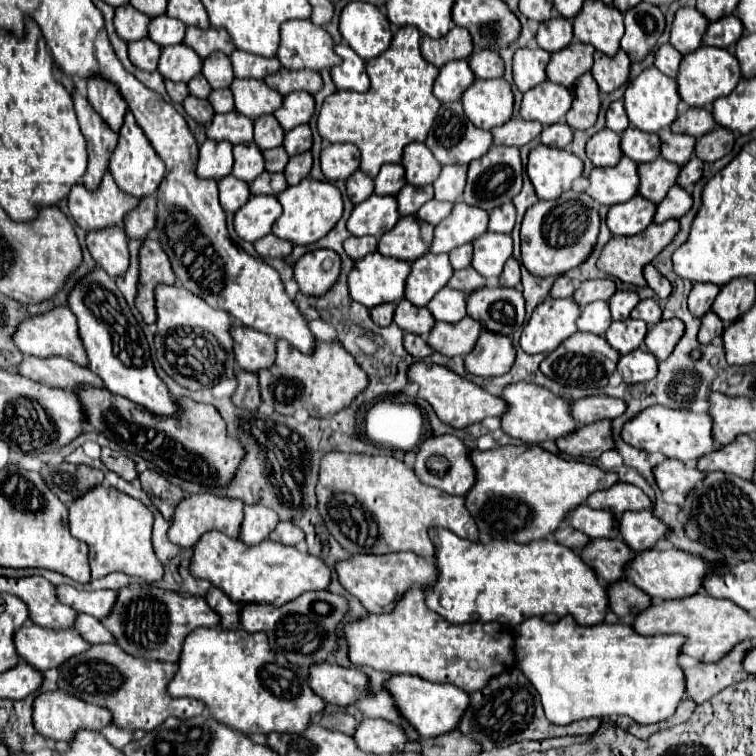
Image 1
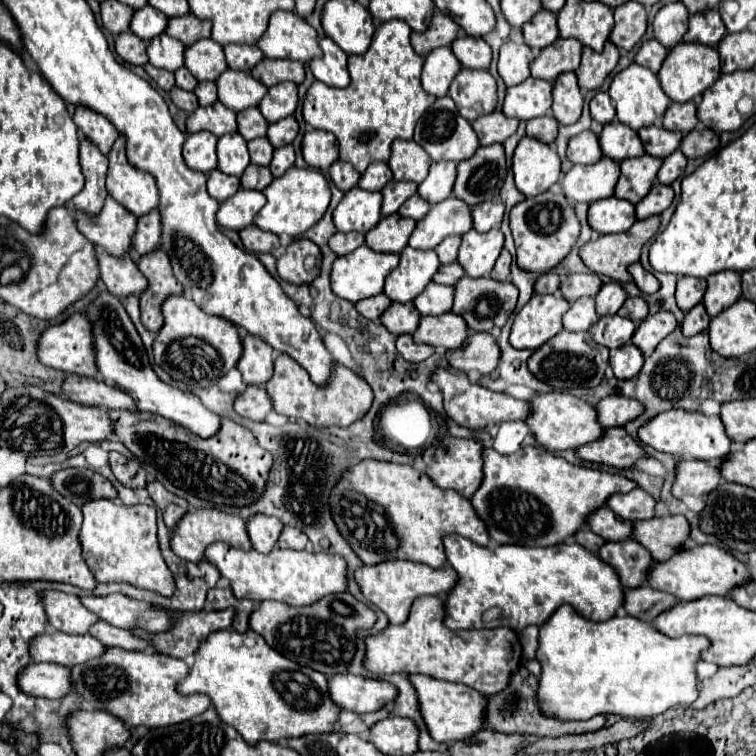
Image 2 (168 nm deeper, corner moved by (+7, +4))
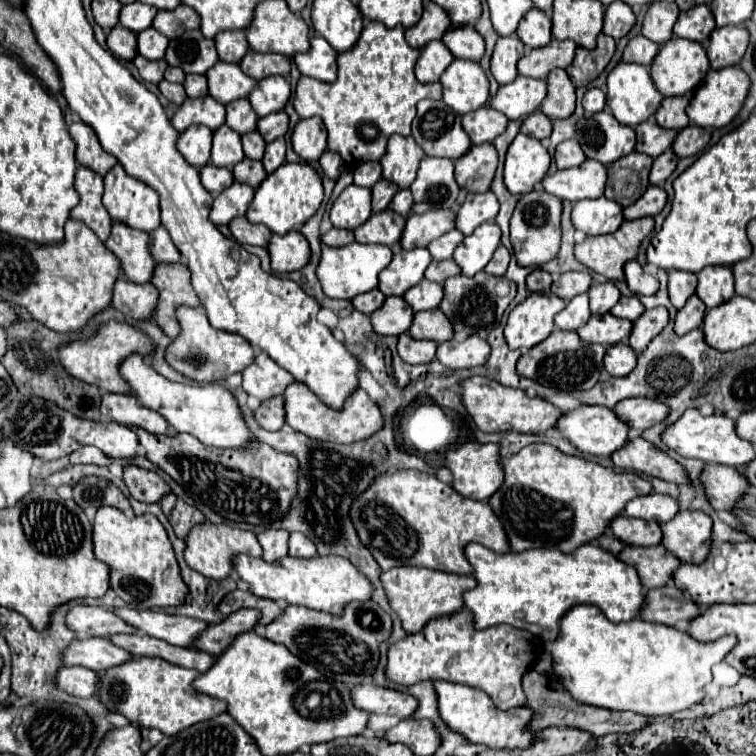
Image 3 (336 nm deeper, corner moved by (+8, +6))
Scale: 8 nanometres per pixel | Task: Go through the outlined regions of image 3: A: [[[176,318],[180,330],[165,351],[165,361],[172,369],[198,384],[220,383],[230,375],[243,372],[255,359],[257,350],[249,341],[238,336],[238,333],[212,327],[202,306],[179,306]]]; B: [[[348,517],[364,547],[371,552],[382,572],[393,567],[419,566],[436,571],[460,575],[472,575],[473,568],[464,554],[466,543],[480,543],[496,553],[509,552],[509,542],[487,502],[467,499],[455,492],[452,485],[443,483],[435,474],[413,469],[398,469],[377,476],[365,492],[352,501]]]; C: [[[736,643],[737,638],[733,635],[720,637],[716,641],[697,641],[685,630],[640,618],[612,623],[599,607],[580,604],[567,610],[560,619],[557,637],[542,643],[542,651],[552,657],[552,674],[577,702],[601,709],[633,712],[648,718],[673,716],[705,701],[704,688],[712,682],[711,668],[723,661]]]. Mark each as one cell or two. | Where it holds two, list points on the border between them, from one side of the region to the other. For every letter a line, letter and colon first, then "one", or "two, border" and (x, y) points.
A: one
B: one
C: one

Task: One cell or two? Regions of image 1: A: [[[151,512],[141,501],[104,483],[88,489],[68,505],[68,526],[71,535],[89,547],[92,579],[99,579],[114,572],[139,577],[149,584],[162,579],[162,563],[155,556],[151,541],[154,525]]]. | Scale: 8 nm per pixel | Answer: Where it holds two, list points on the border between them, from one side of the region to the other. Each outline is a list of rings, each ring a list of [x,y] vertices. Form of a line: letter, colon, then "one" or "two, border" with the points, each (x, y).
A: one

